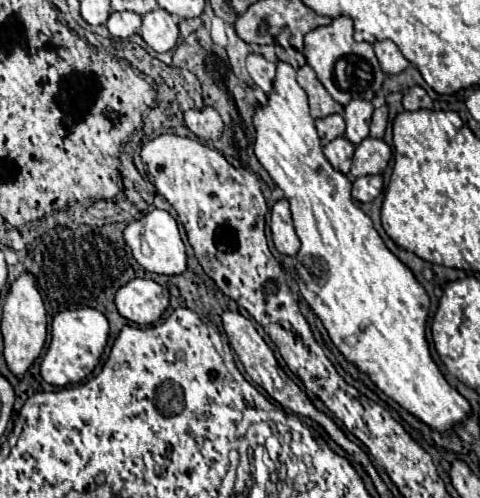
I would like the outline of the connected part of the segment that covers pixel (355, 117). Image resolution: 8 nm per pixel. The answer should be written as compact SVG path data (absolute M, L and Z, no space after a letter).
M353 99L353 103L345 107L345 123L347 123L345 137L353 145L359 145L365 137L369 137L371 115L373 115L373 105L369 101Z

